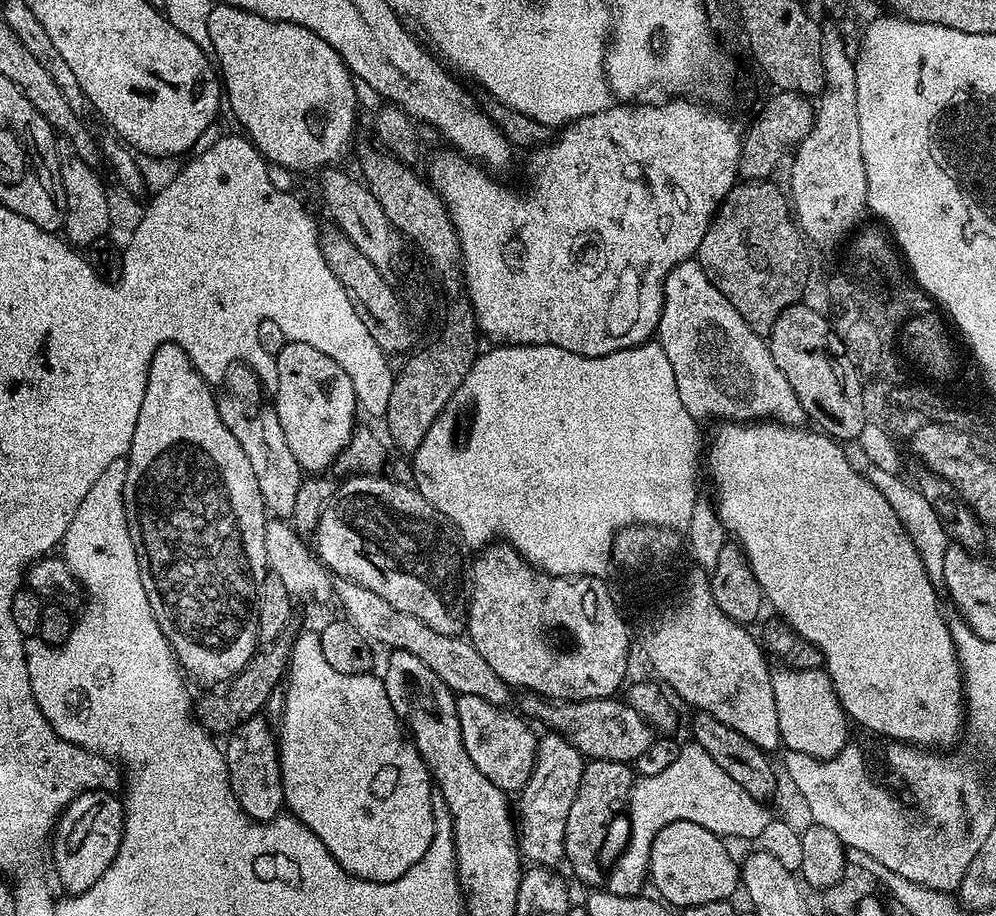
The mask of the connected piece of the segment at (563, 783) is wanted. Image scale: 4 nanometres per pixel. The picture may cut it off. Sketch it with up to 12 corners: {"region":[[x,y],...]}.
{"region":[[539,737],[518,793],[520,855],[564,860],[566,818],[586,757]]}

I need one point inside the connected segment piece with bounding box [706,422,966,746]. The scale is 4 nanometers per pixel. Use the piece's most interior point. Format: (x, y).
(827, 550)

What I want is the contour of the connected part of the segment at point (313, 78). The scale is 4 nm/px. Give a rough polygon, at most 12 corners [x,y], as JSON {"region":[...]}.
{"region":[[213,7],[227,107],[269,165],[319,173],[356,128],[344,59]]}

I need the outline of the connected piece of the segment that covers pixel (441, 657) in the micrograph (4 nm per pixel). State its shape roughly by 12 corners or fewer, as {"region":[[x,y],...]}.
{"region":[[353,580],[343,615],[373,645],[406,650],[462,696],[510,689],[467,639],[438,634]]}

